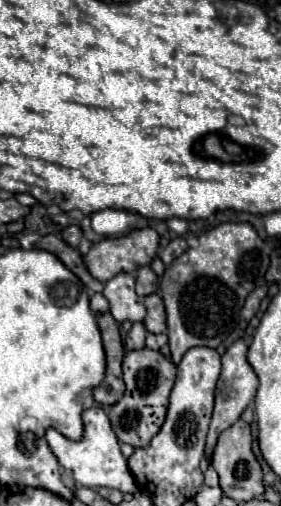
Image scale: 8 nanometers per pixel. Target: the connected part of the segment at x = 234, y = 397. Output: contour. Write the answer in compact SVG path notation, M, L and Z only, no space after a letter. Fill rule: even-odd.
M237 340L233 342L233 346L227 348L227 352L223 354L221 358L221 376L219 376L219 382L217 382L217 388L215 388L215 410L213 410L213 418L211 418L211 424L209 424L209 434L207 434L207 446L205 446L205 452L207 456L211 456L213 448L215 448L215 442L217 442L217 436L229 428L231 424L235 424L235 420L243 414L245 406L255 398L255 392L257 392L257 376L253 372L253 368L249 366L247 362L247 344L245 340Z

